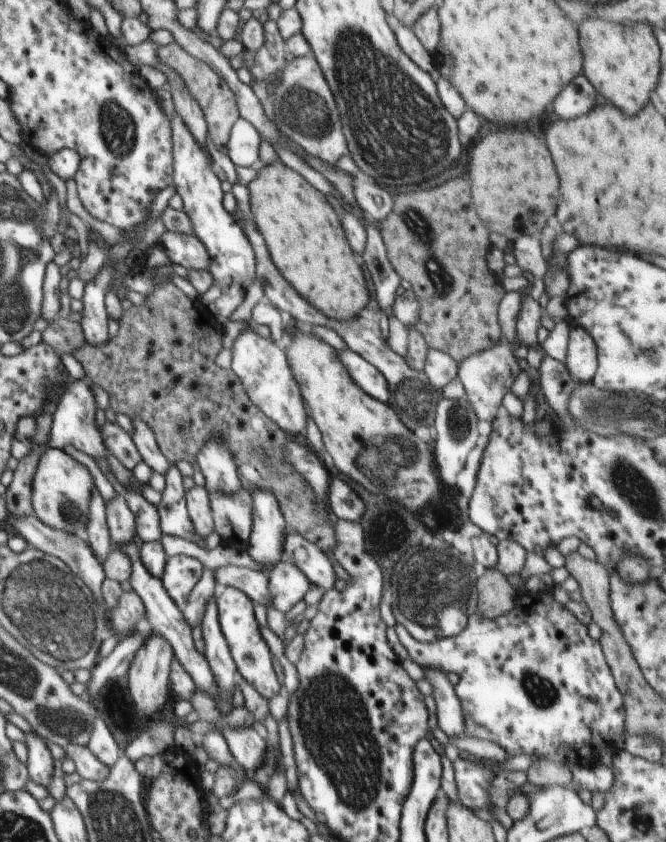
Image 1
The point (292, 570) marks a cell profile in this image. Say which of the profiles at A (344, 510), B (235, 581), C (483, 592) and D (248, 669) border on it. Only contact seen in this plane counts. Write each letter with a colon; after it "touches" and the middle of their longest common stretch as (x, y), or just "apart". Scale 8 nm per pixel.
A: apart
B: touches (270, 591)
C: apart
D: apart

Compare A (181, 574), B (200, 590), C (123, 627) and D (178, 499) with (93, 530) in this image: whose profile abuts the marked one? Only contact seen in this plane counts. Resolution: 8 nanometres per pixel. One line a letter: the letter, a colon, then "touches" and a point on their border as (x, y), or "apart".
A: apart
B: apart
C: apart
D: apart

